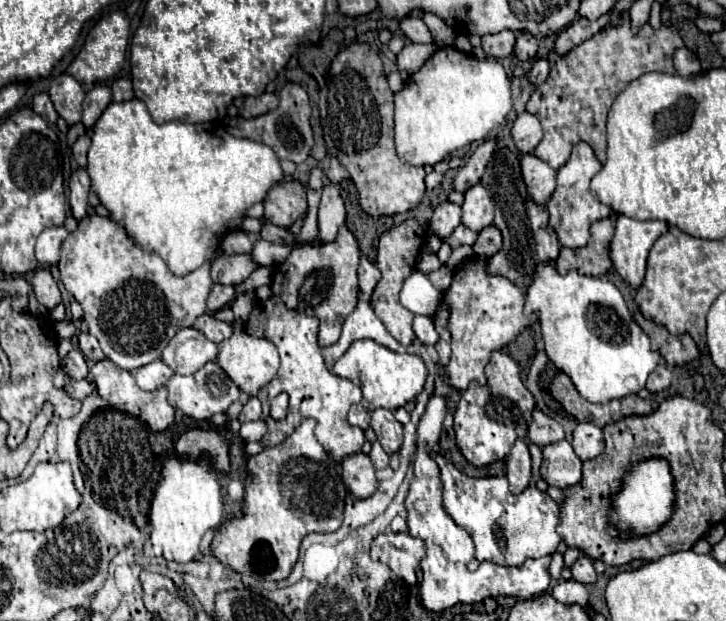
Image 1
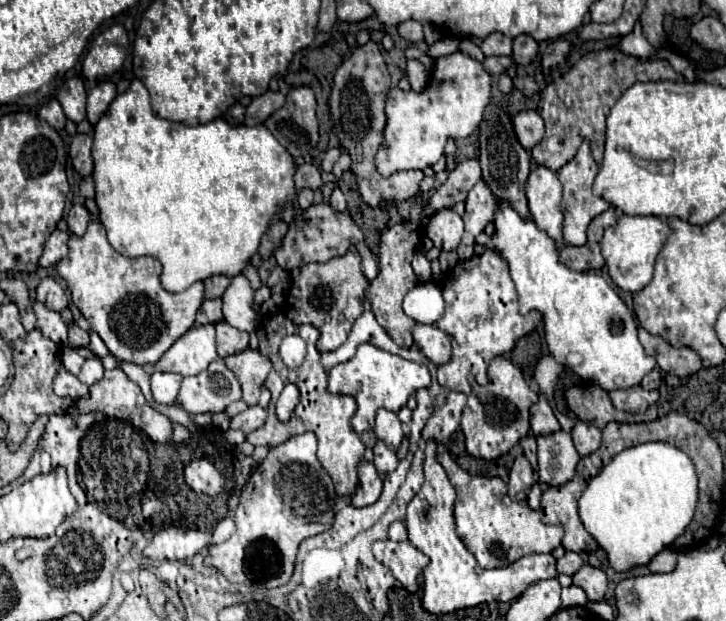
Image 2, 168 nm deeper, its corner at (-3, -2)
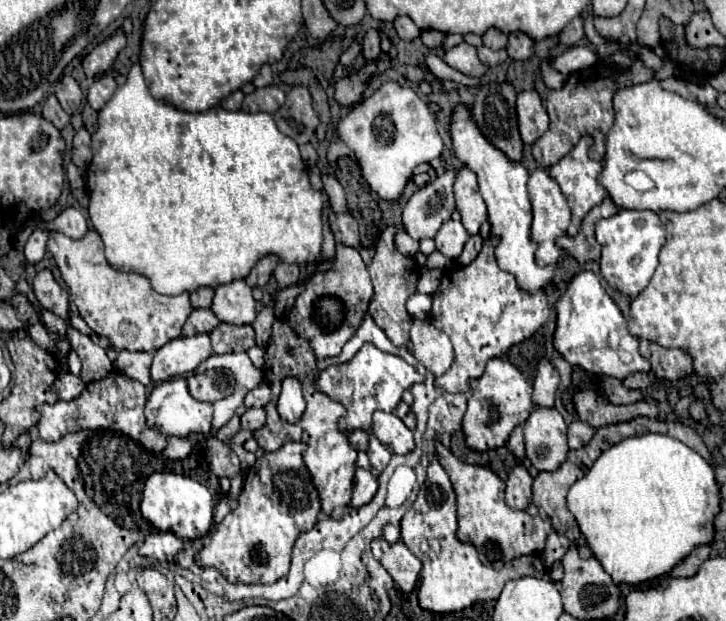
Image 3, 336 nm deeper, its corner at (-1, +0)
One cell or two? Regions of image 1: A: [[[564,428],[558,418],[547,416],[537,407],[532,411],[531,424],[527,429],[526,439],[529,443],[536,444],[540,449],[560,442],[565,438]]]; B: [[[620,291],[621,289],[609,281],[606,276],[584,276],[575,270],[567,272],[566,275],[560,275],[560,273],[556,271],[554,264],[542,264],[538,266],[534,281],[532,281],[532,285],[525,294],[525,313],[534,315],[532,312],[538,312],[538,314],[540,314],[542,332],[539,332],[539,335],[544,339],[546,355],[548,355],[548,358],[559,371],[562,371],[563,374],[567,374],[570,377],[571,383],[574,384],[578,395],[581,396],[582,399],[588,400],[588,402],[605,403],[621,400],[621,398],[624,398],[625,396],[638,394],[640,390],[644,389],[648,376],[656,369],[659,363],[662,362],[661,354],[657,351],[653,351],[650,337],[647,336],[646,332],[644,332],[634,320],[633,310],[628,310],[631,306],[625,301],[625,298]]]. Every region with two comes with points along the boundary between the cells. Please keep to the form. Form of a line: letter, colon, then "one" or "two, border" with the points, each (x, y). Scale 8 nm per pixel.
A: one
B: one

